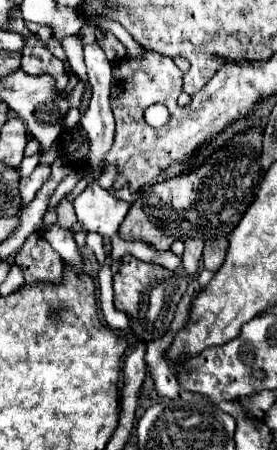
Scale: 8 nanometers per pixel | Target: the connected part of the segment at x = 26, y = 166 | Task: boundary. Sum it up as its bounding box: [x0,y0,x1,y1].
[20,149,42,177]

